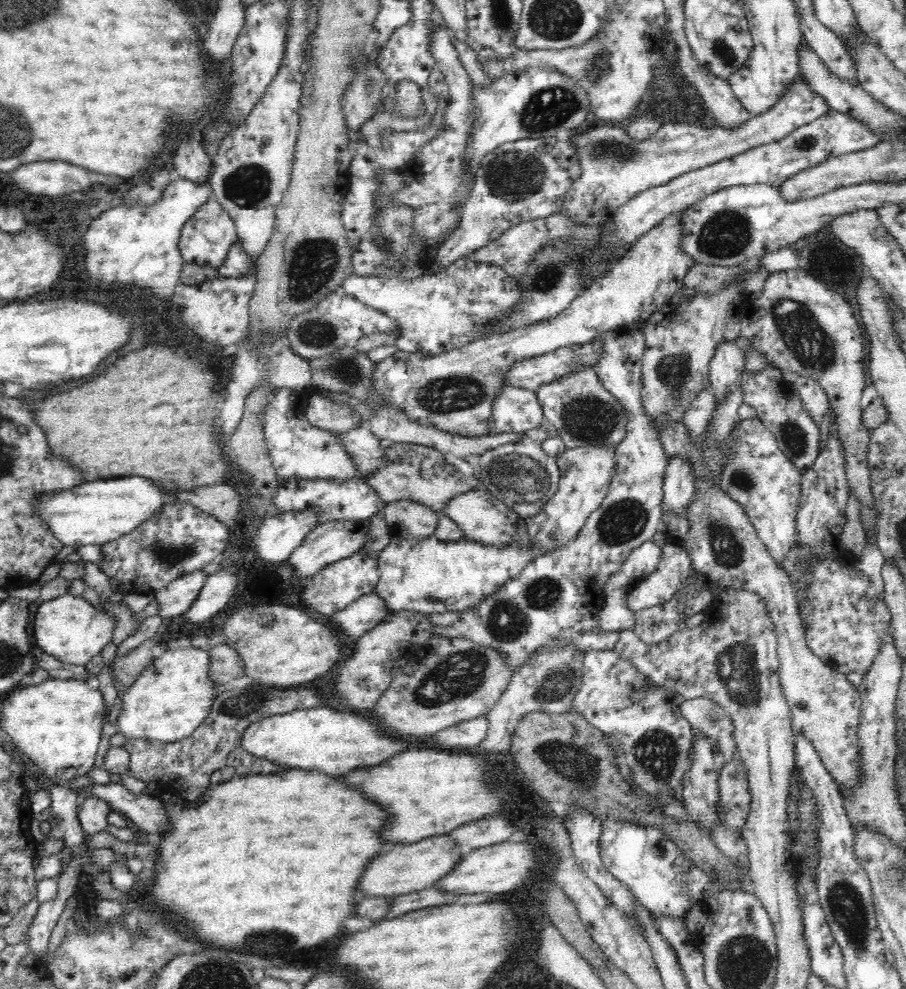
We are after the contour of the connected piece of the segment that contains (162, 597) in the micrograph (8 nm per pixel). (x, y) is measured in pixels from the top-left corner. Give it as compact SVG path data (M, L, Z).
M202 570L190 572L155 591L154 598L159 606L158 615L162 619L170 619L188 612L191 602L198 596L207 576Z

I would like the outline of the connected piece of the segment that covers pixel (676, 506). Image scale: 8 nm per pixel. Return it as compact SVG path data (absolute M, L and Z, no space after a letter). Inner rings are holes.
M680 456L668 459L663 480L663 509L679 515L692 502L696 491L692 463Z

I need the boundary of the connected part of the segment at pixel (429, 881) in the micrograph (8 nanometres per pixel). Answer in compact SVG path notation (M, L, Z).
M448 835L425 838L417 843L394 844L390 852L376 856L364 870L358 884L363 897L394 897L396 895L420 892L434 886L462 858L461 848Z

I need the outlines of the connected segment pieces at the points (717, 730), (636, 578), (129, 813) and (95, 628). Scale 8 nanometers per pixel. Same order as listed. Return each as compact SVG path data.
M694 698L682 701L679 707L693 730L702 731L706 738L713 741L718 756L716 767L721 769L737 756L734 725L721 706L710 699Z
M647 540L645 543L633 548L630 554L625 556L625 561L618 569L618 572L612 573L603 586L603 605L600 609L600 629L605 633L618 633L622 630L633 630L636 613L627 607L626 601L630 591L637 587L659 563L662 556L662 547L654 544L654 541Z
M122 783L86 785L92 797L105 800L112 811L130 818L136 826L147 833L160 834L167 827L165 802L150 794L134 794Z
M65 593L49 601L43 601L34 616L34 642L36 647L64 664L85 665L112 642L113 631L118 622L103 609L98 610L83 597Z

